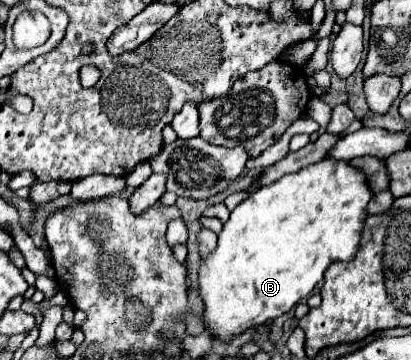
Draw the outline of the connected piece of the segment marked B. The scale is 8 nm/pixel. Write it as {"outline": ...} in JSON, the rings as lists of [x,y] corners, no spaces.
{"outline":[[[324,158],[298,172],[282,176],[270,186],[250,192],[248,200],[238,204],[230,220],[224,224],[218,246],[212,256],[202,260],[200,268],[200,294],[204,300],[204,324],[220,340],[274,320],[304,300],[312,288],[324,278],[326,268],[340,260],[348,262],[360,252],[362,228],[368,218],[368,204],[374,192],[368,184],[364,170],[344,160]]]}

